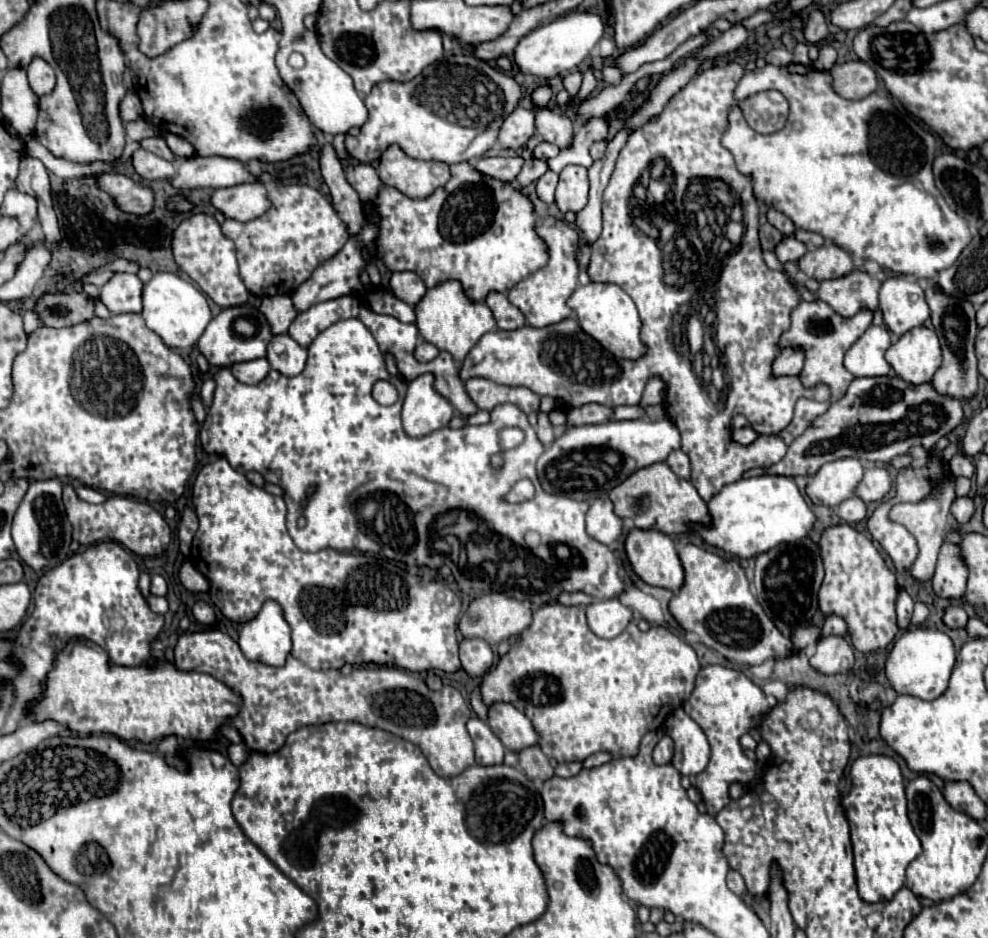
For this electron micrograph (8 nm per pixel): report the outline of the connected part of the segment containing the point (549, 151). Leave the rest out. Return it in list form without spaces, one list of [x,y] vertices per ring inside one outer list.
[[[542,141],[542,143],[538,143],[536,145],[536,149],[532,151],[532,155],[536,157],[536,159],[552,159],[554,155],[558,155],[560,153],[560,149],[556,147],[556,145],[552,145],[552,143],[546,143],[546,141]]]

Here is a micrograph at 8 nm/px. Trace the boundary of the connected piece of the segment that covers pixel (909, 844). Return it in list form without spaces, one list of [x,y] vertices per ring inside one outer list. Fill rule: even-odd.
[[[886,755],[858,757],[848,771],[842,807],[850,825],[858,893],[868,903],[890,901],[904,887],[904,871],[922,851],[908,815],[906,795],[898,763]]]

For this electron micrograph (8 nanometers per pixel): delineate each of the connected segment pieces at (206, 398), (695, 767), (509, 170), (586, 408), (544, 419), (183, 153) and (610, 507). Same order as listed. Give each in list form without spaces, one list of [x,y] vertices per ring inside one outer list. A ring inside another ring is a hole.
[[[208,378],[207,380],[204,380],[201,385],[200,388],[201,399],[203,401],[203,404],[207,408],[209,408],[210,405],[212,404],[215,387],[216,384],[213,378]]]
[[[676,709],[664,723],[666,735],[676,743],[680,755],[676,755],[676,769],[682,775],[698,775],[710,761],[710,745],[704,731],[686,715],[684,709]]]
[[[484,157],[478,163],[474,163],[474,167],[480,173],[486,173],[502,181],[514,181],[522,171],[522,165],[524,165],[522,157]]]
[[[588,403],[576,409],[568,411],[568,423],[566,425],[592,425],[592,423],[606,423],[610,415],[614,413],[612,407],[598,405],[598,403]]]
[[[538,413],[538,427],[536,427],[536,433],[538,433],[538,439],[542,441],[544,447],[548,447],[552,441],[554,441],[554,431],[552,431],[552,425],[548,421],[548,415],[546,413]]]
[[[166,133],[166,135],[164,135],[164,141],[166,141],[166,145],[172,149],[172,153],[174,153],[176,157],[180,157],[180,159],[194,157],[194,147],[192,147],[190,143],[186,143],[186,139],[182,139],[182,137],[178,137],[178,135]]]
[[[596,499],[586,515],[586,531],[596,541],[610,545],[622,535],[624,519],[614,513],[614,503],[610,499]]]

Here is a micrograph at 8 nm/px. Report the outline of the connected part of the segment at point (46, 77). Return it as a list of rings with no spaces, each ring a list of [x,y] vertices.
[[[34,57],[32,63],[26,67],[28,73],[28,83],[32,87],[32,91],[42,97],[46,93],[50,93],[56,85],[56,75],[54,69],[42,59],[42,57]]]

